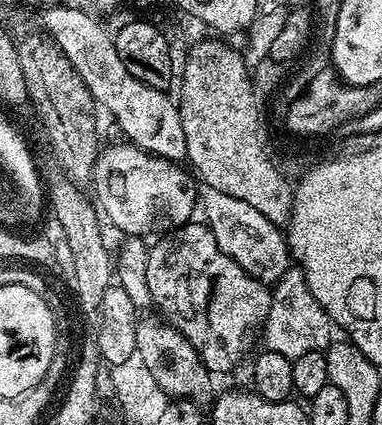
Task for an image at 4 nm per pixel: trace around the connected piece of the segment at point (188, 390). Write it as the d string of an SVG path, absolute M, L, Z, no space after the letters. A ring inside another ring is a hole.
M144 317L137 323L136 357L139 362L141 358L146 372L153 377L154 384L163 393L170 394L170 399L188 400L198 404L212 403L215 398L214 379L203 364L199 352L195 352L194 346L177 329L160 317L157 318Z

